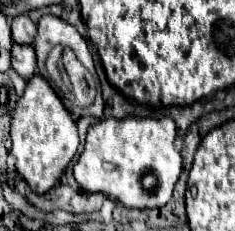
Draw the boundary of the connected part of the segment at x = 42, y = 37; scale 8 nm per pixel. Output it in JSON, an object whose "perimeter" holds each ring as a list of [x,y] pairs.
{"perimeter":[[[42,16],[38,22],[38,36],[34,42],[36,48],[36,56],[38,56],[38,68],[44,68],[44,60],[48,50],[54,48],[54,44],[66,44],[72,48],[72,52],[76,54],[76,58],[86,66],[86,70],[96,76],[94,70],[94,62],[92,62],[92,54],[88,50],[86,40],[78,34],[78,30],[74,30],[74,26],[70,26],[68,22],[62,22],[62,18],[58,16]]]}

